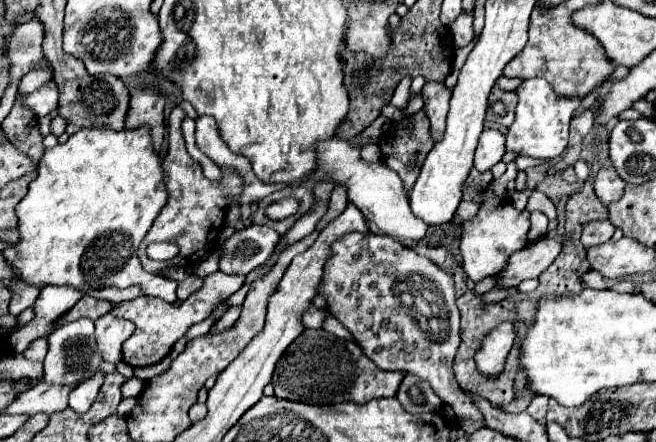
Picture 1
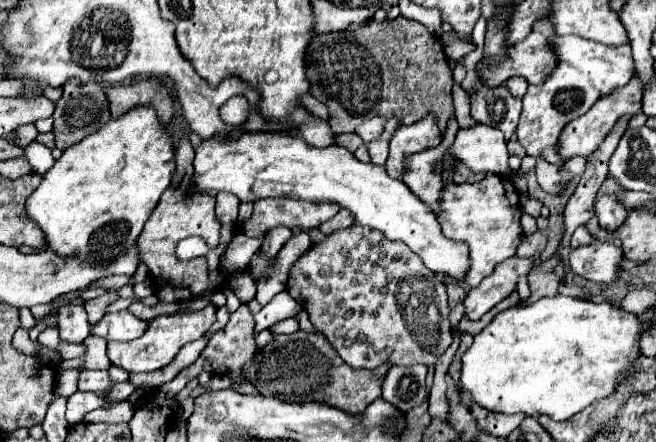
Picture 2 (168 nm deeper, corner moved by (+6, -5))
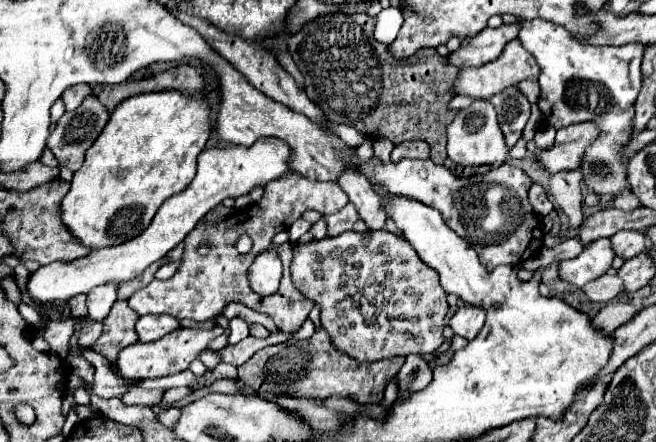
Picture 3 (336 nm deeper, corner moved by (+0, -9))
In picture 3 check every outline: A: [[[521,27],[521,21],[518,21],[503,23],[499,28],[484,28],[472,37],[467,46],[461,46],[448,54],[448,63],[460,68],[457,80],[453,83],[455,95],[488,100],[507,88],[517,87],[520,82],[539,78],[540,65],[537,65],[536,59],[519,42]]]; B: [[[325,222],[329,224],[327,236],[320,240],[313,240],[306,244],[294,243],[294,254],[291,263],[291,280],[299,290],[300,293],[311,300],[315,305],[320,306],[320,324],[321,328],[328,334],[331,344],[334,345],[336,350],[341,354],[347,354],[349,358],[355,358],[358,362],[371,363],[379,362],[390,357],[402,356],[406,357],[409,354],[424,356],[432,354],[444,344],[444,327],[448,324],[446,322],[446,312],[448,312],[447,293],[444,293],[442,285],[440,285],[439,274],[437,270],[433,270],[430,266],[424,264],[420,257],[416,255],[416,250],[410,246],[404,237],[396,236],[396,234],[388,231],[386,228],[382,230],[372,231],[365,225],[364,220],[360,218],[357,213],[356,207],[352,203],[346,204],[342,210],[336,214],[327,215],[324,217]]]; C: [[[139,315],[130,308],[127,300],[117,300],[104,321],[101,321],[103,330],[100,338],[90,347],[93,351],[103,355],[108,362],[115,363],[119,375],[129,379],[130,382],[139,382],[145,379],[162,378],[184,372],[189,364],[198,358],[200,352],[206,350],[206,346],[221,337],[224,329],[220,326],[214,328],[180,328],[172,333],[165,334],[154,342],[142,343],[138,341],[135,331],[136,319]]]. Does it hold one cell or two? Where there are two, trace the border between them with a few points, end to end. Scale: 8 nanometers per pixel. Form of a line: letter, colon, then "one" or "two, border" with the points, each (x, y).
A: two, border (517, 37), (512, 39), (492, 61), (460, 68)
B: two, border (368, 229), (365, 231), (348, 230), (335, 236), (328, 235)
C: two, border (137, 341), (124, 347), (116, 355), (115, 362)

